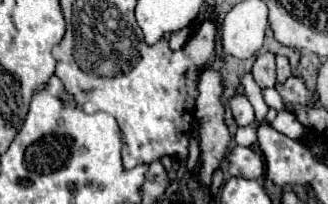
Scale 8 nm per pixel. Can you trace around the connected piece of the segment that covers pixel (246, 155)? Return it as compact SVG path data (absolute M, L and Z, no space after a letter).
M235 146L229 154L229 174L257 180L263 176L263 158L251 148Z

